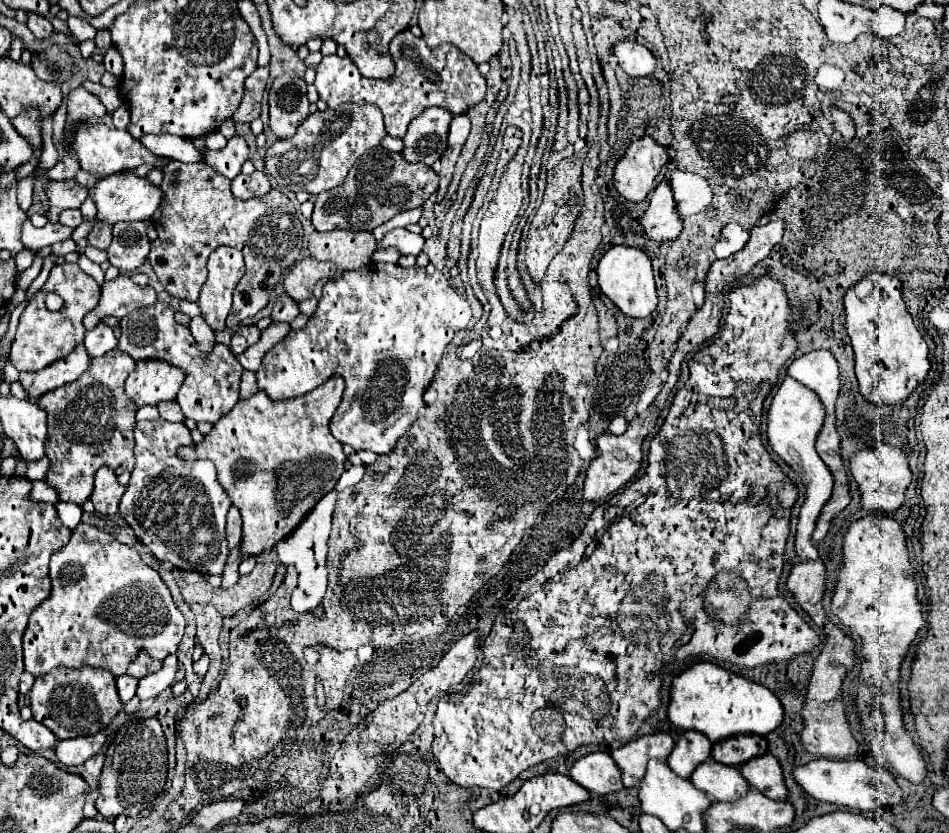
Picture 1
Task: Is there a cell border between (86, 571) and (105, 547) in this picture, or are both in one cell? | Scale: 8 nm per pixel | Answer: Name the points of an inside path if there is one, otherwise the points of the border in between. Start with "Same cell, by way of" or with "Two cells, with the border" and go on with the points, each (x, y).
Same cell, by way of (112, 561)

